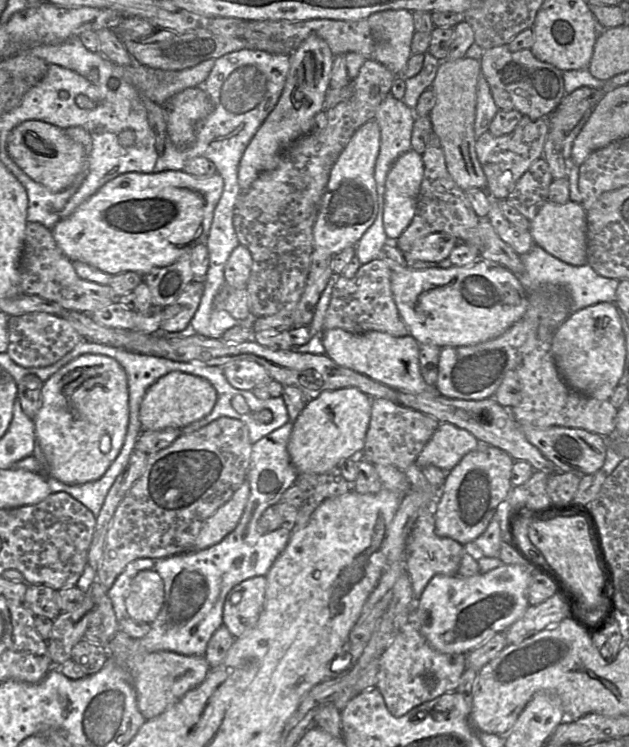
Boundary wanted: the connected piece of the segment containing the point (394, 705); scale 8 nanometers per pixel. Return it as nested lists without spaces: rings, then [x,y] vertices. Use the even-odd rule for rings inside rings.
[[[407,622],[395,633],[380,656],[376,688],[389,712],[402,717],[424,702],[455,691],[467,668],[466,654],[446,654],[435,650],[413,623]]]

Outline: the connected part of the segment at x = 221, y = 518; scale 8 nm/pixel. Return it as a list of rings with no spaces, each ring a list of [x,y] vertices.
[[[245,480],[232,497],[203,524],[194,543],[194,551],[209,548],[222,541],[238,525],[250,494]]]

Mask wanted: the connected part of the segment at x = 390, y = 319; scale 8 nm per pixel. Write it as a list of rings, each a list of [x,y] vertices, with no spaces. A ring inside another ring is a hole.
[[[376,259],[361,265],[353,278],[339,276],[332,290],[323,330],[339,328],[356,334],[380,331],[395,337],[410,335],[392,296],[391,273],[383,260]]]

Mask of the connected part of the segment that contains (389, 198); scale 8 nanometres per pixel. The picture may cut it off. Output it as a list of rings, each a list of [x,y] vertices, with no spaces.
[[[410,149],[392,165],[385,184],[383,225],[390,240],[397,240],[412,221],[424,175],[422,155]]]

